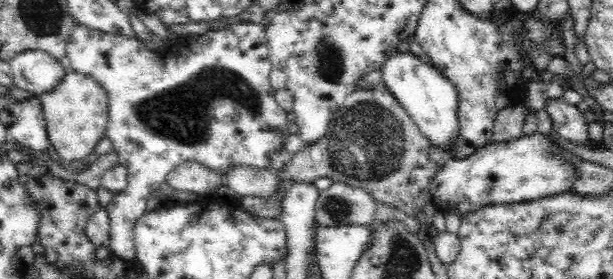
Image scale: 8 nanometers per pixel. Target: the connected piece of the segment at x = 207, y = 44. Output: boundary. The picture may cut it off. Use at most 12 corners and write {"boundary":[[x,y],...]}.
{"boundary":[[77,23],[128,185],[110,250],[167,174],[271,169],[289,138],[261,23],[153,53]]}

